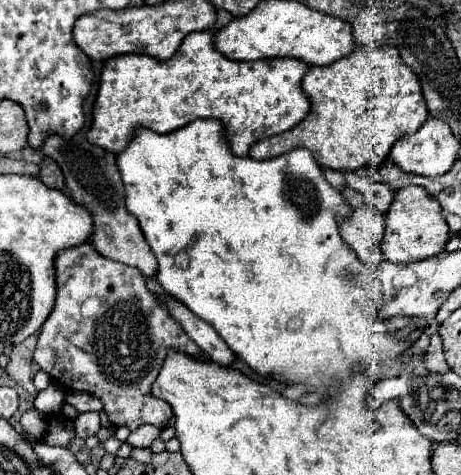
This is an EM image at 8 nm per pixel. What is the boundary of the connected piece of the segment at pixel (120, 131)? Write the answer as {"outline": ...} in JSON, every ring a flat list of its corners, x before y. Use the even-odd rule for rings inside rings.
{"outline":[[213,32,189,34,167,62,159,62,141,54,113,56,103,64,101,70,99,92,93,106,93,124,87,132,87,142,107,152,119,154,131,142,137,128,149,128,153,132,173,132,197,118,215,118,225,128,229,150,235,156,247,156,251,144,291,130,309,114,311,102,301,90,301,80,307,70,307,64,297,62,293,58,271,58,259,62,225,60,213,48]]}

